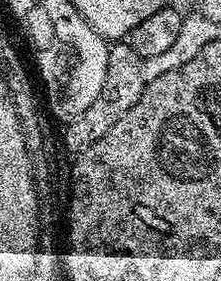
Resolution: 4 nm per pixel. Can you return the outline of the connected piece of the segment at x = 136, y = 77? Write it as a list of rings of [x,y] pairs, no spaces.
[[[130,43],[110,44],[108,72],[104,74],[104,86],[100,86],[100,94],[96,94],[92,106],[88,106],[88,110],[84,110],[80,118],[69,121],[65,125],[66,144],[71,148],[71,153],[82,152],[88,146],[92,146],[96,138],[104,138],[104,134],[108,134],[108,130],[112,130],[112,126],[116,126],[116,122],[120,122],[120,118],[124,118],[124,114],[128,114],[128,110],[136,106],[140,94],[148,83],[142,73],[142,61],[142,57],[136,54],[136,50],[132,50]]]

